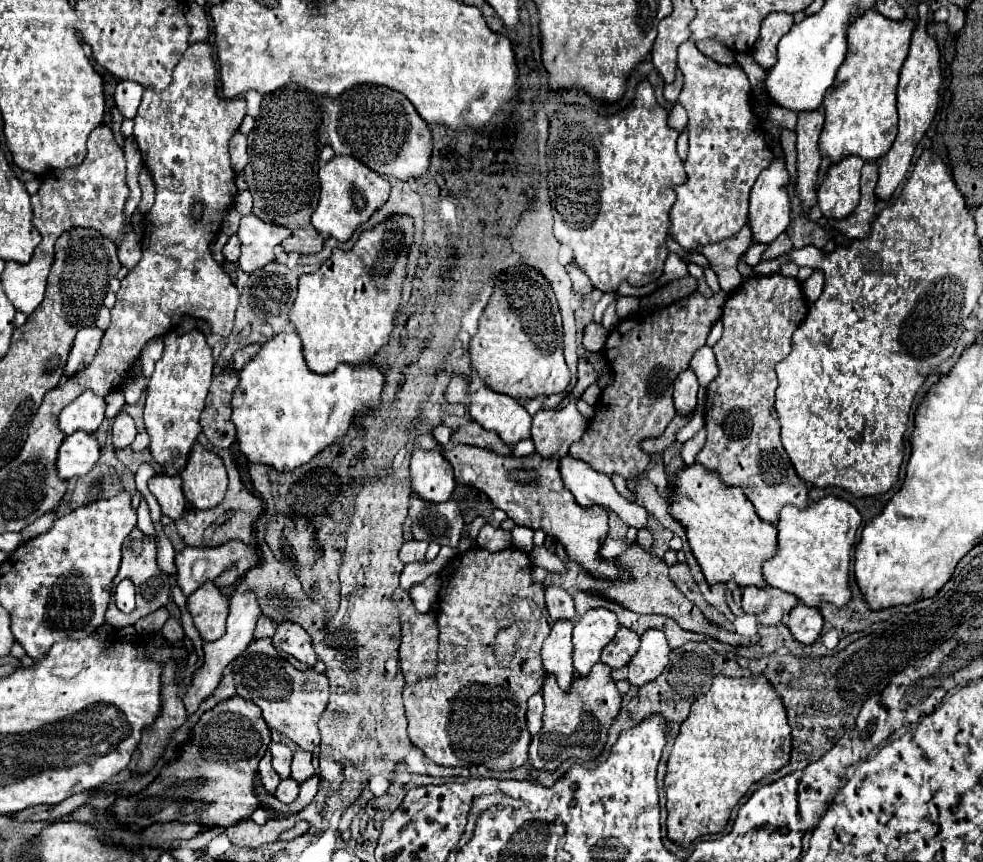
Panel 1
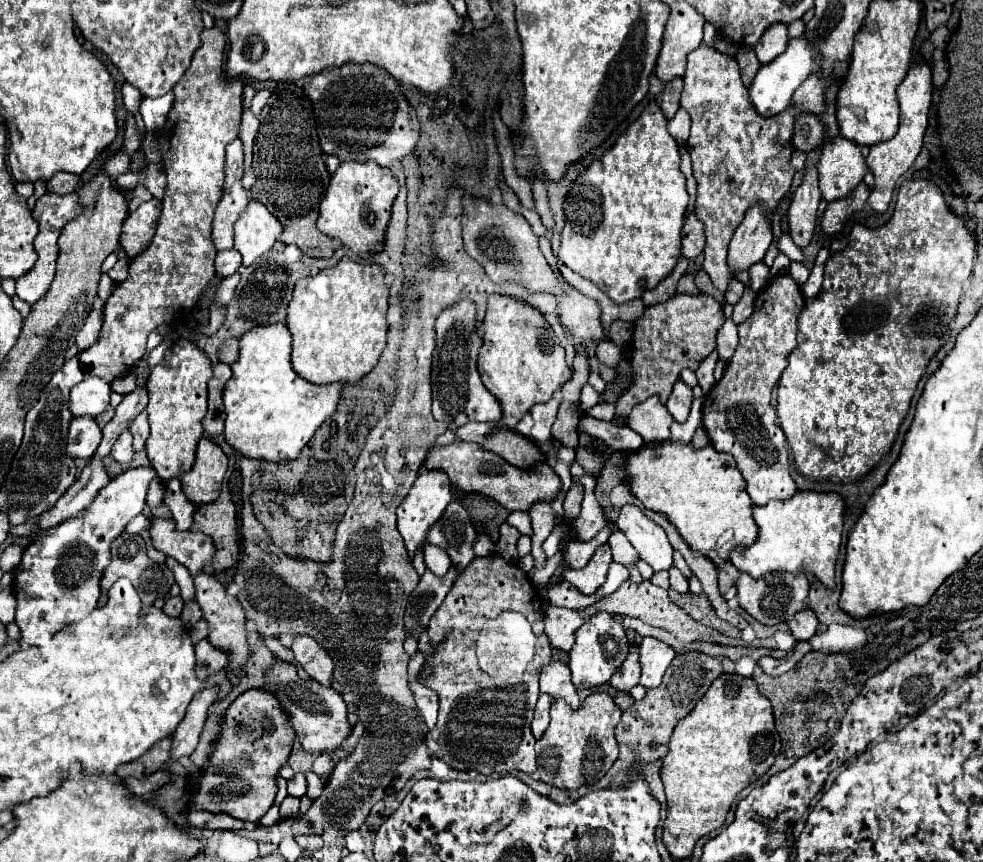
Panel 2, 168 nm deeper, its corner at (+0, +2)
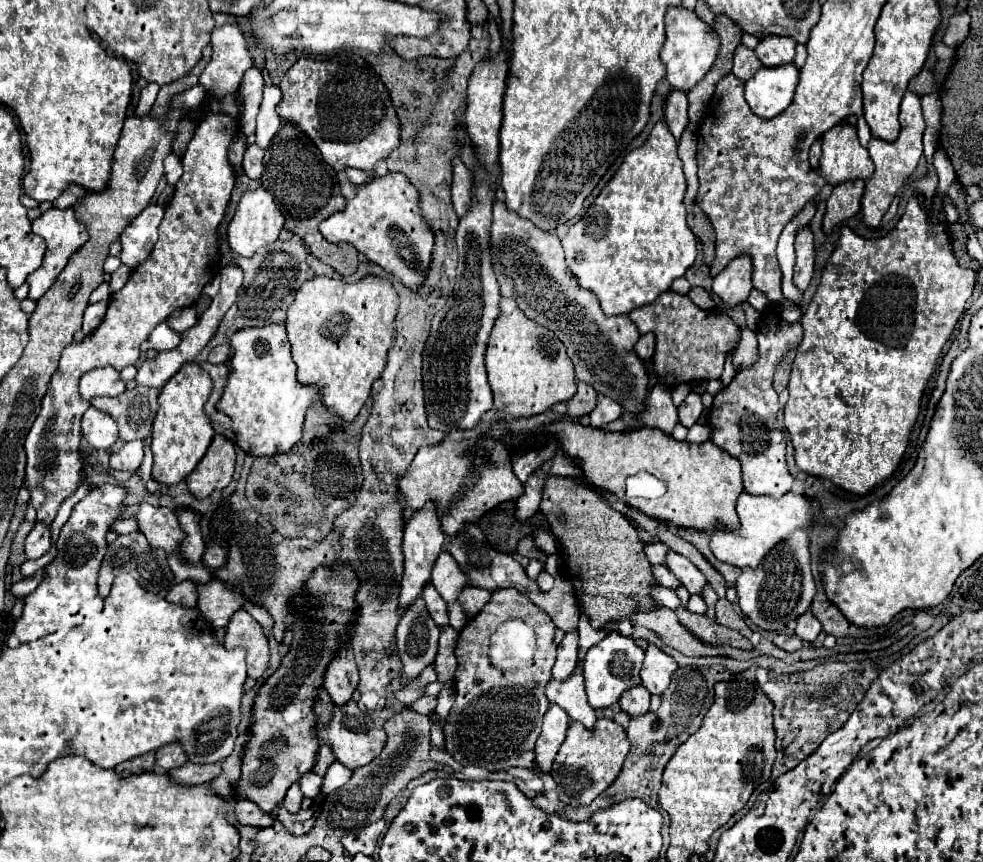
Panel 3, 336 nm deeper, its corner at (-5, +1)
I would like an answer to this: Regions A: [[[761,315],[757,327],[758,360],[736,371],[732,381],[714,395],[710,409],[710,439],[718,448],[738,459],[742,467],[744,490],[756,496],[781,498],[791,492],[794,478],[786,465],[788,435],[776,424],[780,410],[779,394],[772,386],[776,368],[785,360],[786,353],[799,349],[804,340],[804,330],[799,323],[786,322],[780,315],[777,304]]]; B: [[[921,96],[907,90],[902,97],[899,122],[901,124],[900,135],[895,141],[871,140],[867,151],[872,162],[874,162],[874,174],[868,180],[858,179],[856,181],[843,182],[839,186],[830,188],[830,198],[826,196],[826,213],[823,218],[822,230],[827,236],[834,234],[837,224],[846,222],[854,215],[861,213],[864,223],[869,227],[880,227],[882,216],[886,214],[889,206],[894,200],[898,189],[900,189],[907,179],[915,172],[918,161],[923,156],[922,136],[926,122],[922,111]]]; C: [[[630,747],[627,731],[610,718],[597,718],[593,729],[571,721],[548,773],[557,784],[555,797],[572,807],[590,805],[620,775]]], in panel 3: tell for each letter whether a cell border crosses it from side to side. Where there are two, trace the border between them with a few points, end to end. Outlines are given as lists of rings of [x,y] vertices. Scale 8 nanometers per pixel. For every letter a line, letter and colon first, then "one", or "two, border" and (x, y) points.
A: one
B: two, border (865, 181), (864, 191), (859, 201), (859, 212)
C: one

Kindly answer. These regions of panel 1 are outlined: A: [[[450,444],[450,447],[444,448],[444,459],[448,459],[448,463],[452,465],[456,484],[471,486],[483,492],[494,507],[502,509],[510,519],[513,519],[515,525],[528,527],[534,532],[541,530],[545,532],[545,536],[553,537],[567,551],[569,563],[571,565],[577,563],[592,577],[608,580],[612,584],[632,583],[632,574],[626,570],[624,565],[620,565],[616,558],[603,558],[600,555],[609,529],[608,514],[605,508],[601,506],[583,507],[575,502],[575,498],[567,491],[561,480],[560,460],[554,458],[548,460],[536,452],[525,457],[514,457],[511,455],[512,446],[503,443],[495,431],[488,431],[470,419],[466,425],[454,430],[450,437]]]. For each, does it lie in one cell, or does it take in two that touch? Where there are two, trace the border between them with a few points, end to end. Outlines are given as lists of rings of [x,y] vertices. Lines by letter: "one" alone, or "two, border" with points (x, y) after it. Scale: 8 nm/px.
A: two, border (451, 445), (464, 443), (482, 446), (498, 454), (510, 454)

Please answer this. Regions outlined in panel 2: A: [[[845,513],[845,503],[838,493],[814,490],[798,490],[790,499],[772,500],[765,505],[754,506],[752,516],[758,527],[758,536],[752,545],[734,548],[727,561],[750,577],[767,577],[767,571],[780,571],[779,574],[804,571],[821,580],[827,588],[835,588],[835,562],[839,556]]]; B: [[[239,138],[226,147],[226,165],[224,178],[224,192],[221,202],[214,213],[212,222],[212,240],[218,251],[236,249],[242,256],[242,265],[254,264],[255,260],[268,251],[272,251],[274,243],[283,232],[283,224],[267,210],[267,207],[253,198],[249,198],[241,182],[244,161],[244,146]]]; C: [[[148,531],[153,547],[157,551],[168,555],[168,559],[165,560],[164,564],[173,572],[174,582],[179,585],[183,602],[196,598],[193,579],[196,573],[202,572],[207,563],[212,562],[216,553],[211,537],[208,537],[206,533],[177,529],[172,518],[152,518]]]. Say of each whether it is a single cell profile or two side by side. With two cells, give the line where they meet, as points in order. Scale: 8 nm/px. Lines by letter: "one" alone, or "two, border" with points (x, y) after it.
A: one
B: two, border (249, 198), (241, 214), (233, 223), (232, 248)
C: two, border (168, 557), (170, 556), (178, 560), (193, 577)

